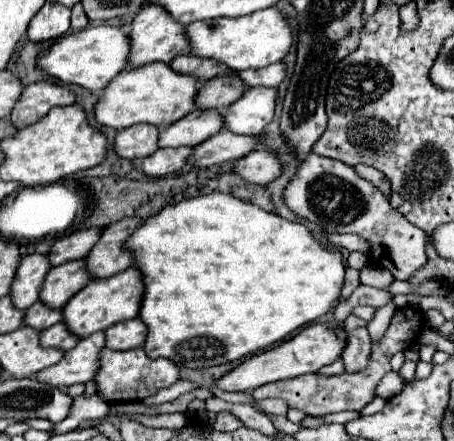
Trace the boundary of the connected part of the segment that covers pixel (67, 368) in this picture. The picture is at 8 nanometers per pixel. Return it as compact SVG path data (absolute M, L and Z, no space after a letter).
M95 332L89 338L77 342L75 348L63 354L63 360L53 364L51 368L39 370L37 380L43 384L51 384L55 388L65 388L71 384L85 384L93 380L99 368L99 352L105 348L105 334Z

